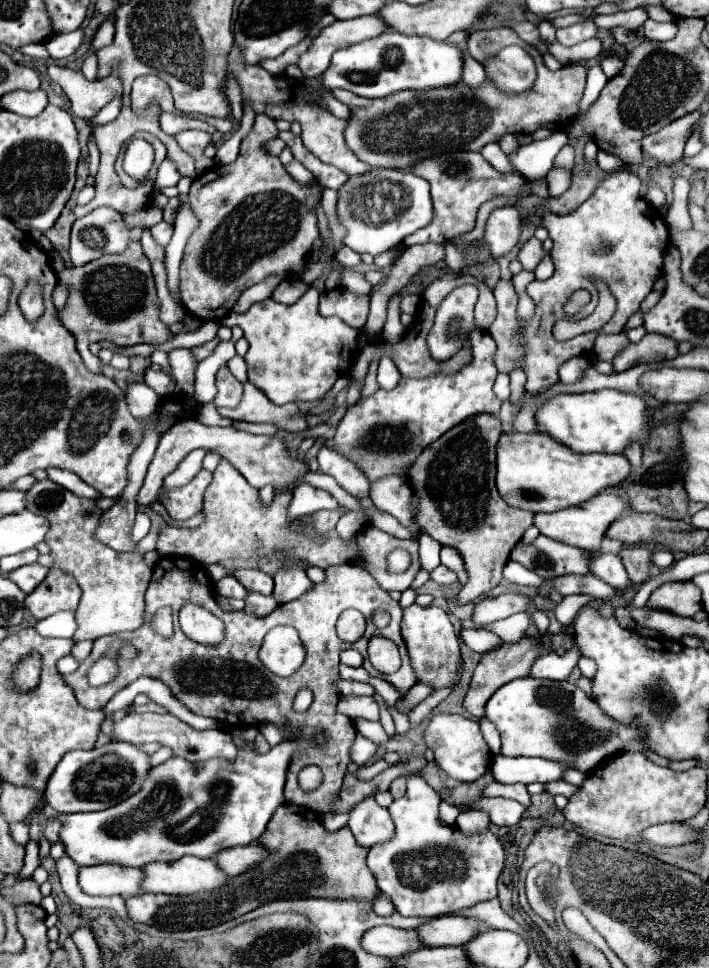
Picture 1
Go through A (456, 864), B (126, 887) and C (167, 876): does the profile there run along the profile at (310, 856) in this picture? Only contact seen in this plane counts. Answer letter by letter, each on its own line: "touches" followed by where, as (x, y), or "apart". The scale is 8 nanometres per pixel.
A: touches (371, 871)
B: touches (134, 895)
C: touches (186, 895)

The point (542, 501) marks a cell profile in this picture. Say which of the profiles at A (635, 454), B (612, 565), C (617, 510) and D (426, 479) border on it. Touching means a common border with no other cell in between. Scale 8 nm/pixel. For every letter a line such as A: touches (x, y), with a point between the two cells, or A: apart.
A: touches (627, 460)
B: apart
C: touches (571, 506)
D: touches (496, 485)

